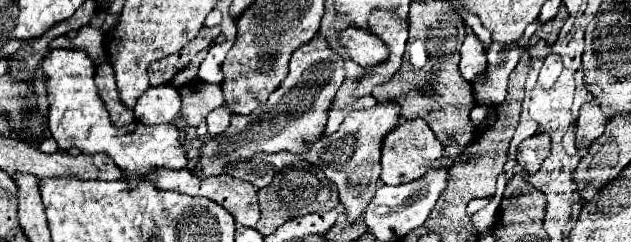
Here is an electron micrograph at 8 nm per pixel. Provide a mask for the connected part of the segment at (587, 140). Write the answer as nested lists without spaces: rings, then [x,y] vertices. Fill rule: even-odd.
[[[595,99],[587,101],[581,107],[577,123],[575,123],[575,129],[577,129],[575,145],[577,145],[577,149],[587,149],[605,131],[605,123],[607,123],[607,119],[601,113],[599,103]]]

